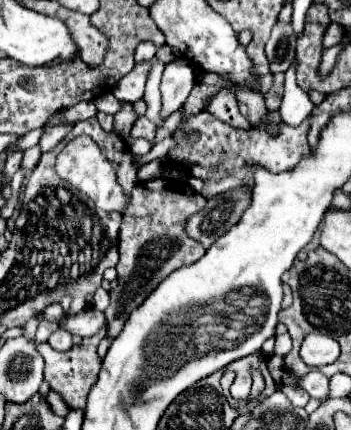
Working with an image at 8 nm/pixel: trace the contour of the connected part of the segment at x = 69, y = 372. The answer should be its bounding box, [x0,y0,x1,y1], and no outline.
[36,327,106,409]

